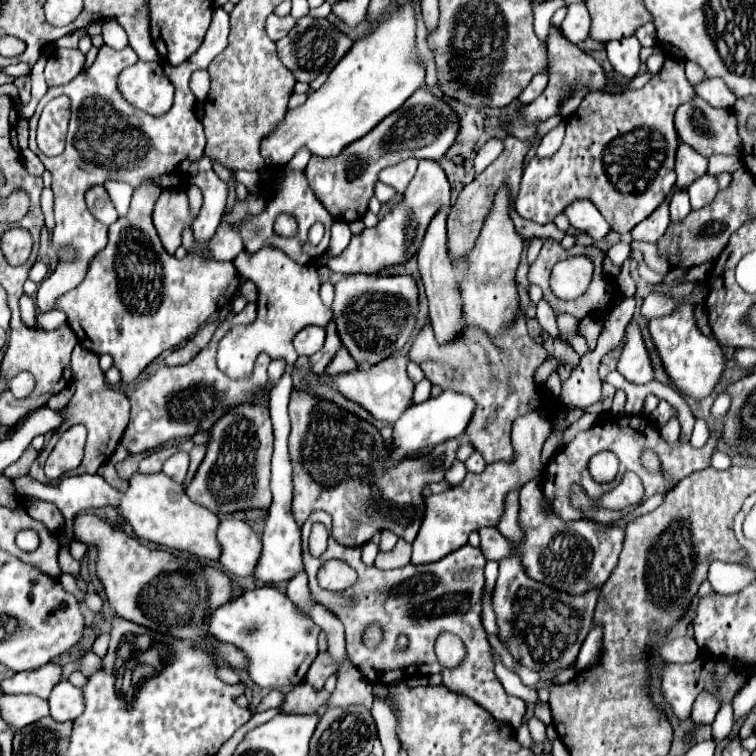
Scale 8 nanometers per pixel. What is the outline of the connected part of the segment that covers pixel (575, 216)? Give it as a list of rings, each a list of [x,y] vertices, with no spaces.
[[[574,200],[564,208],[564,214],[572,228],[590,234],[594,240],[602,240],[610,232],[610,226],[602,220],[602,214],[590,200]]]

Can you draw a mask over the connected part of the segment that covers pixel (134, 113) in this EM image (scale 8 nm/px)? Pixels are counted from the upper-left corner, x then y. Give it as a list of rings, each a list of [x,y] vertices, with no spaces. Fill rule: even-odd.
[[[216,8],[204,44],[192,54],[192,60],[176,68],[164,64],[164,74],[174,84],[176,98],[170,112],[160,118],[136,110],[120,96],[116,88],[116,76],[124,68],[136,62],[136,52],[130,46],[126,46],[124,50],[112,50],[110,46],[102,46],[92,66],[80,72],[72,82],[64,86],[48,88],[44,98],[38,102],[36,112],[30,118],[30,150],[42,160],[42,164],[52,174],[52,190],[56,194],[56,210],[54,210],[56,228],[52,232],[52,246],[56,252],[66,246],[76,250],[76,260],[58,260],[58,266],[52,272],[52,276],[40,284],[36,292],[36,306],[40,312],[54,310],[56,300],[84,280],[90,260],[108,244],[108,227],[96,220],[92,214],[88,214],[84,202],[84,192],[90,186],[104,184],[108,180],[120,180],[120,182],[128,182],[134,188],[142,184],[158,184],[162,188],[174,188],[180,182],[178,178],[174,178],[174,172],[180,168],[180,164],[192,162],[204,154],[204,144],[206,144],[204,128],[194,114],[196,96],[190,92],[188,80],[194,70],[208,68],[208,64],[226,48],[228,32],[230,32],[228,14],[222,8]],[[60,94],[66,94],[72,100],[72,108],[70,108],[72,116],[70,116],[70,128],[66,138],[66,150],[56,158],[48,158],[38,148],[37,126],[46,102],[50,102]],[[162,176],[166,178],[172,176],[172,178],[168,184],[160,184]]]

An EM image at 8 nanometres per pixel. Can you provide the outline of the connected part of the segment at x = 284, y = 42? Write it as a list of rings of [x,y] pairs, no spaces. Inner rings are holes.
[[[304,16],[296,22],[288,36],[276,42],[276,48],[280,62],[296,76],[296,80],[312,82],[320,72],[332,70],[344,58],[344,54],[352,48],[352,40],[346,34],[342,34],[336,26],[332,26],[326,18],[314,20],[310,16]]]

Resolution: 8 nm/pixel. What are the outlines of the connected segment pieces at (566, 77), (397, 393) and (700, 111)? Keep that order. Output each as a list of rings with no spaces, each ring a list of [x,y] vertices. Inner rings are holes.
[[[550,28],[550,36],[548,36],[548,64],[550,64],[550,70],[548,70],[548,86],[546,90],[530,104],[526,104],[522,108],[522,118],[524,118],[524,124],[528,126],[538,126],[542,124],[544,120],[548,120],[550,116],[558,114],[560,110],[560,104],[564,98],[568,98],[572,92],[580,90],[580,88],[588,88],[588,90],[604,90],[608,86],[612,86],[612,82],[606,78],[602,66],[586,52],[582,52],[580,48],[576,48],[570,40],[566,40],[558,28]]]
[[[390,356],[386,360],[382,360],[376,366],[370,368],[356,368],[352,372],[344,372],[332,378],[332,388],[336,392],[340,392],[344,398],[360,404],[364,410],[368,410],[374,418],[388,422],[398,420],[402,416],[402,412],[406,408],[410,408],[410,400],[412,400],[412,392],[414,392],[414,382],[408,378],[406,372],[408,366],[408,356]]]
[[[694,96],[694,100],[684,102],[678,106],[674,116],[674,126],[678,132],[678,138],[686,144],[690,144],[696,152],[702,156],[712,154],[740,154],[740,136],[738,136],[738,120],[734,110],[730,108],[712,108],[708,102],[704,102],[700,96]]]

